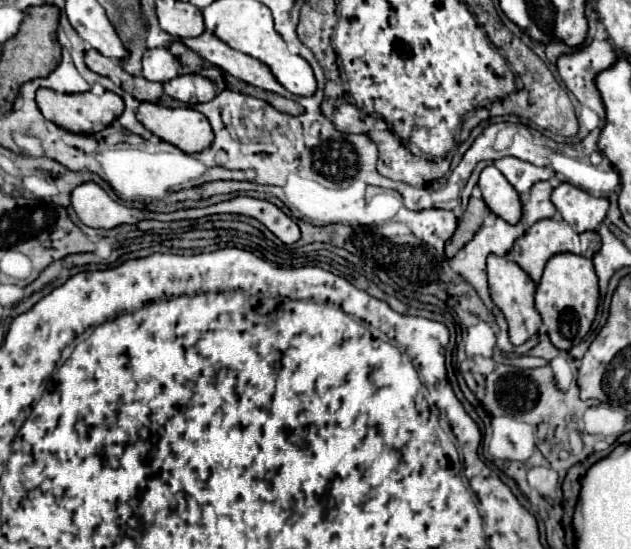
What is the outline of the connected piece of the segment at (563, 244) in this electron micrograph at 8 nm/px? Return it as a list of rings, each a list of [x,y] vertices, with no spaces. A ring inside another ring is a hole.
[[[547,218],[547,220],[535,222],[521,238],[515,240],[511,256],[535,282],[539,282],[541,274],[543,274],[543,268],[545,268],[545,264],[551,256],[555,256],[559,252],[573,252],[573,254],[581,254],[581,256],[591,258],[593,252],[597,252],[597,248],[601,248],[601,238],[597,236],[597,232],[577,234],[577,232],[573,232],[573,228],[565,220]]]

